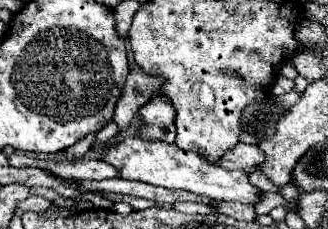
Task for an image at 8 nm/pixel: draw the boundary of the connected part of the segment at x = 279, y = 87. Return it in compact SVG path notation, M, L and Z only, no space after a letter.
M279 75L279 77L275 79L275 83L273 83L273 89L271 89L271 93L273 93L273 95L289 93L289 91L293 89L293 85L295 85L295 83L293 83L291 79L285 79L285 77L281 77L281 75Z

